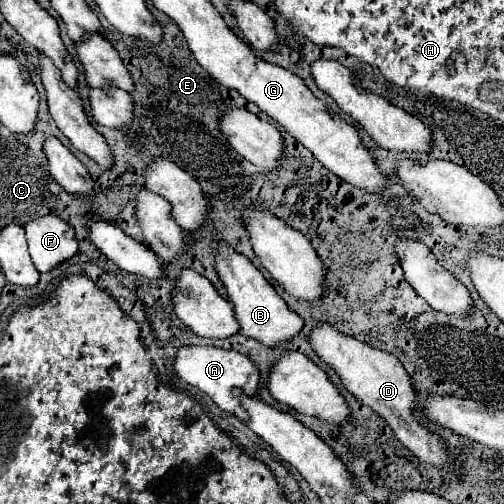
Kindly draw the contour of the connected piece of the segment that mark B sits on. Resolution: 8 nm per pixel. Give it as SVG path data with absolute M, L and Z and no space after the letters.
M220 247L220 253L216 257L216 271L226 285L228 299L234 305L234 313L244 335L256 339L266 347L280 347L302 331L304 321L292 309L288 309L284 299L244 255L236 253L232 247Z

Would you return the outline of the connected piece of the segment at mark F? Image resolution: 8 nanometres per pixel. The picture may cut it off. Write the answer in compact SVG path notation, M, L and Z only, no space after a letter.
M44 215L26 227L30 257L40 273L48 273L78 253L74 229L56 215Z

